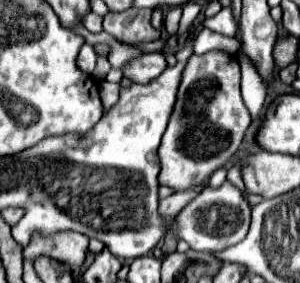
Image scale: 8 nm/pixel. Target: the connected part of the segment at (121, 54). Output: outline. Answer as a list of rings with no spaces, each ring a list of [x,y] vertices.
[[[80,27],[80,33],[84,35],[84,39],[86,39],[90,45],[94,45],[94,43],[106,43],[106,45],[110,47],[110,53],[108,53],[110,65],[128,65],[130,59],[136,59],[136,57],[144,55],[142,49],[138,49],[138,47],[134,47],[134,45],[124,45],[124,43],[120,43],[118,39],[114,39],[112,35],[108,35],[106,31],[102,31],[102,33],[98,33],[98,35],[92,35],[92,33],[88,33],[86,29]]]

